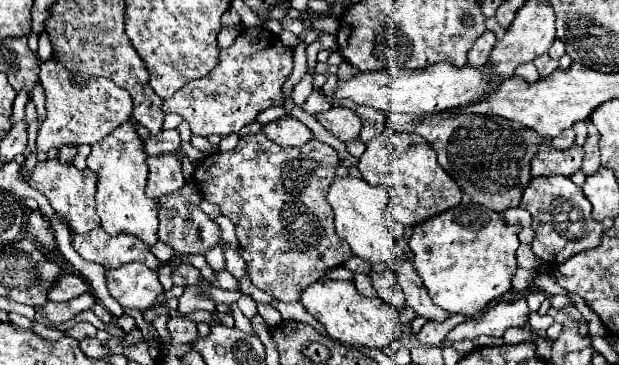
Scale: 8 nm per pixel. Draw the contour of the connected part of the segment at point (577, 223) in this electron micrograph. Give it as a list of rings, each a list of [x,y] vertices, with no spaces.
[[[551,176],[551,178],[531,178],[523,192],[521,208],[529,210],[533,216],[533,228],[537,232],[531,250],[549,264],[565,262],[579,250],[589,250],[599,246],[603,236],[603,226],[591,218],[591,204],[571,178]]]

